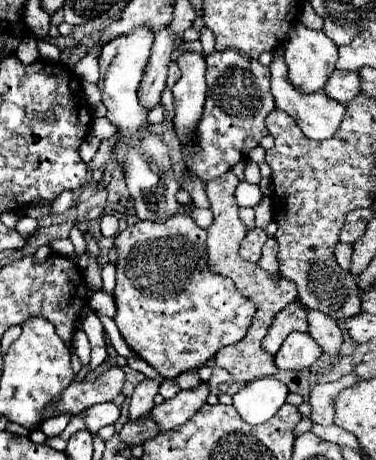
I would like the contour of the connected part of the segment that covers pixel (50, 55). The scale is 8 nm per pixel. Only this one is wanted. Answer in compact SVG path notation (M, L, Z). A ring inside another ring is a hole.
M37 40L37 46L39 46L41 60L45 60L45 62L59 62L59 54L61 52L53 44L49 44L45 40Z

